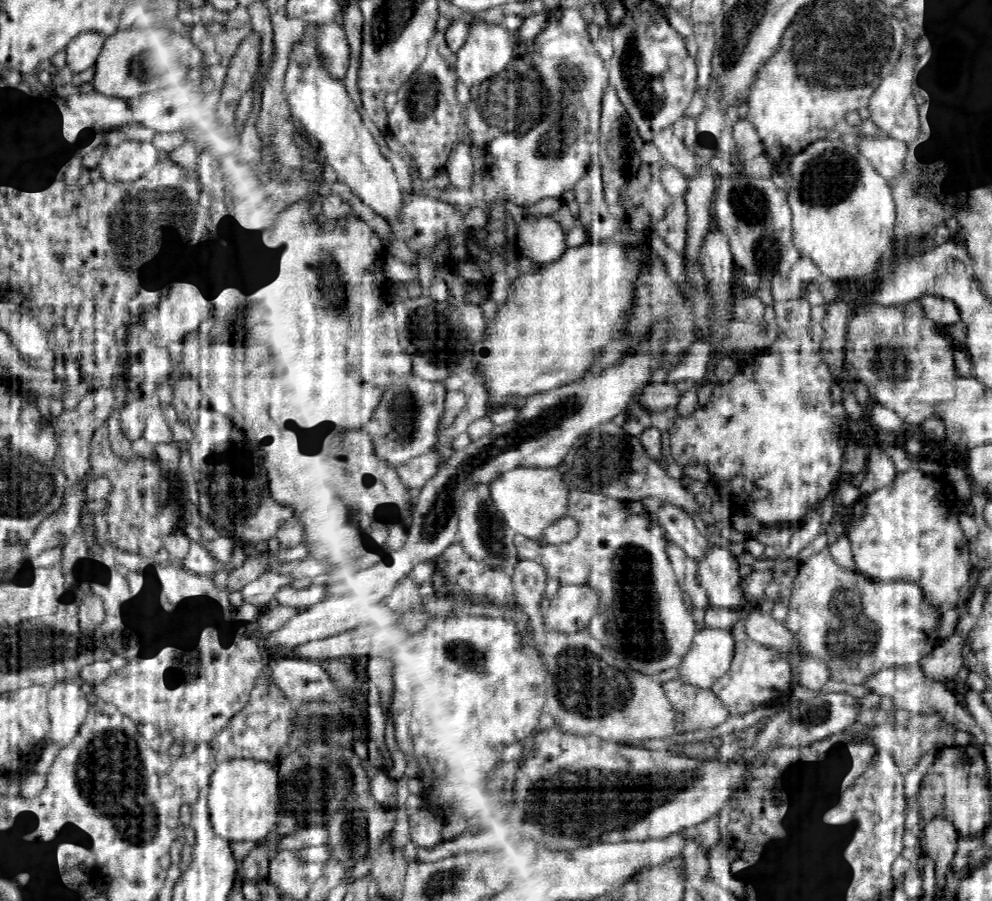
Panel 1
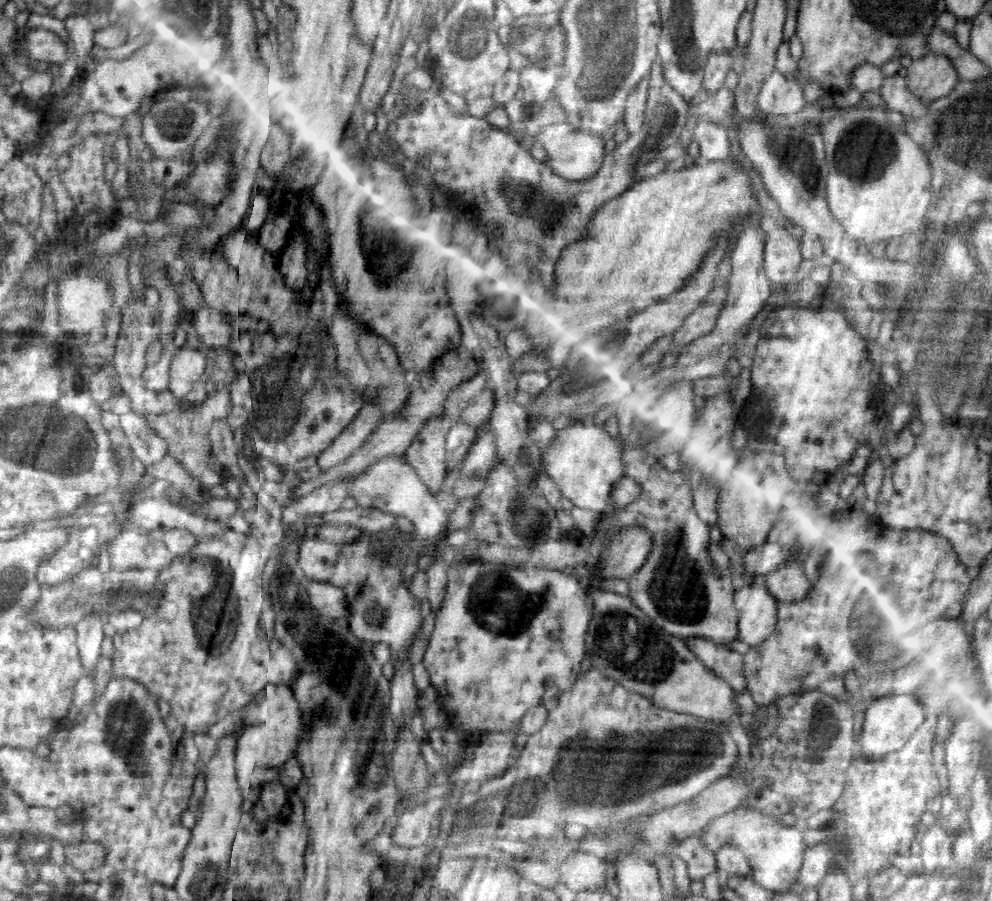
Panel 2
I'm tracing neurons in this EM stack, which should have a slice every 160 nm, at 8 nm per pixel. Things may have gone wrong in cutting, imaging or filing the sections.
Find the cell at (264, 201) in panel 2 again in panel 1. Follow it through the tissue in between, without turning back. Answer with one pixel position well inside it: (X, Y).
(185, 310)

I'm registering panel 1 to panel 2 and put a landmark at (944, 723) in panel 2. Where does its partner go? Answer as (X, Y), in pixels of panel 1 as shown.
(912, 750)

